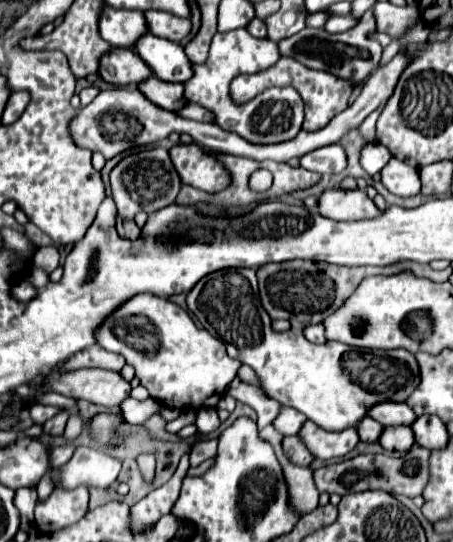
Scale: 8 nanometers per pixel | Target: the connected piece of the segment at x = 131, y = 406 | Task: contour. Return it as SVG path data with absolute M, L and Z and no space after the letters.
M129 397L129 401L121 403L121 413L123 413L125 421L129 421L129 425L141 425L149 417L157 415L159 411L161 411L161 403L153 397L145 399L145 401L137 401L137 399Z

